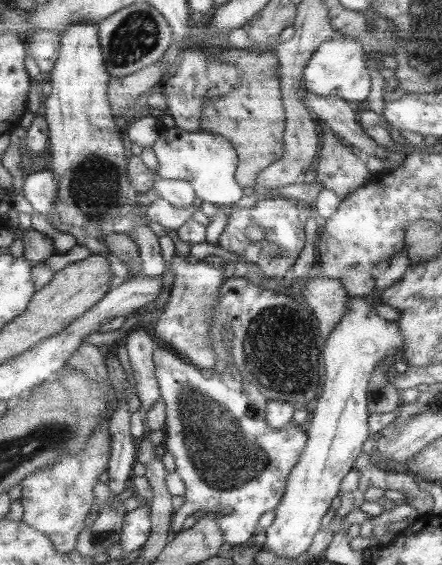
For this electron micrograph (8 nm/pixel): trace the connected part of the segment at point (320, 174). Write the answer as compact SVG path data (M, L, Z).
M316 119L319 147L314 159L315 181L344 200L355 188L371 180L365 157L354 155L322 121Z

